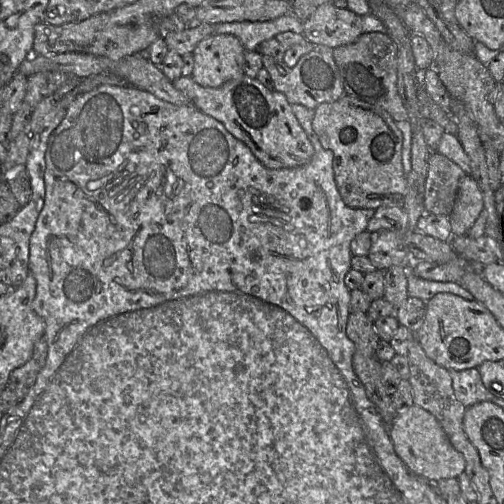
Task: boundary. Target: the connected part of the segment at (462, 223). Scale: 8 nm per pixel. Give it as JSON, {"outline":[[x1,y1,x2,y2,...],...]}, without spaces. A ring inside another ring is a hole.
{"outline":[[465,175,459,182,456,200,448,216,452,236,466,235,483,209,483,194,478,182,471,175]]}

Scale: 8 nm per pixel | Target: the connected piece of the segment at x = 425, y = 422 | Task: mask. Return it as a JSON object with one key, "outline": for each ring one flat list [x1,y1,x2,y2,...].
{"outline":[[417,405,398,409,388,427,397,455,414,475,429,482,438,482,464,473,464,456,452,446,438,420,428,411]]}

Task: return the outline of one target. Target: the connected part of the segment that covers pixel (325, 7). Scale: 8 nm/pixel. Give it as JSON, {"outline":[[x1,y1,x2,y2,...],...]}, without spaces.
{"outline":[[324,3,316,7,314,13,303,22,302,34,307,41,316,46,337,48,354,43,363,33,362,17,347,8,337,8,332,3]]}

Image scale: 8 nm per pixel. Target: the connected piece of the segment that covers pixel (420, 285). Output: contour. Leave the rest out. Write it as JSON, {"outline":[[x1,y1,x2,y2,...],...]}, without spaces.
{"outline":[[410,269,407,277,409,297,419,298,425,302,439,293,451,293,467,300,475,300,474,296,461,285,453,282,437,282,419,278]]}

